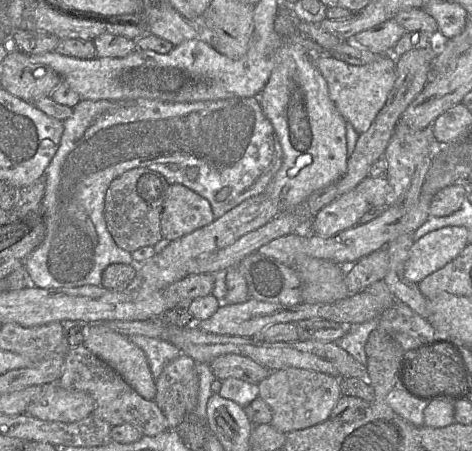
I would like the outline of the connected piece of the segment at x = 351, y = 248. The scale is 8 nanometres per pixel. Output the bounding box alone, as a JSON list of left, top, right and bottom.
[257,186,433,267]

